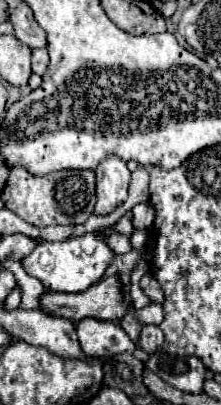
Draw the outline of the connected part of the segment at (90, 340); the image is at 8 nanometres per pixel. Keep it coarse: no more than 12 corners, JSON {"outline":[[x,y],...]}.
{"outline":[[84,318],[76,324],[86,356],[108,360],[122,352],[147,361],[120,324]]}

